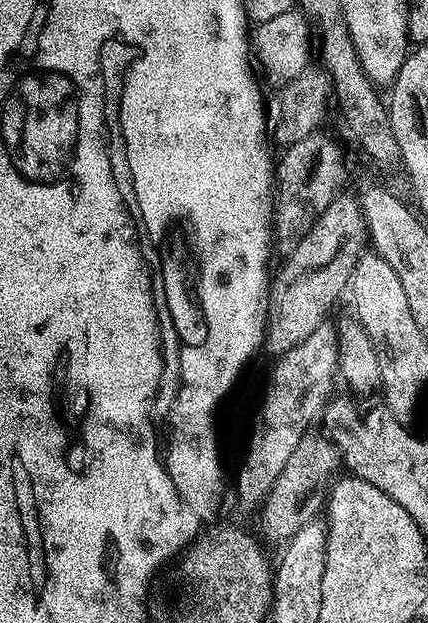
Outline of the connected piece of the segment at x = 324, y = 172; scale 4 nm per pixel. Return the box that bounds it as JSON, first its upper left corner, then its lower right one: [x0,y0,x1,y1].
[273,131,347,251]

